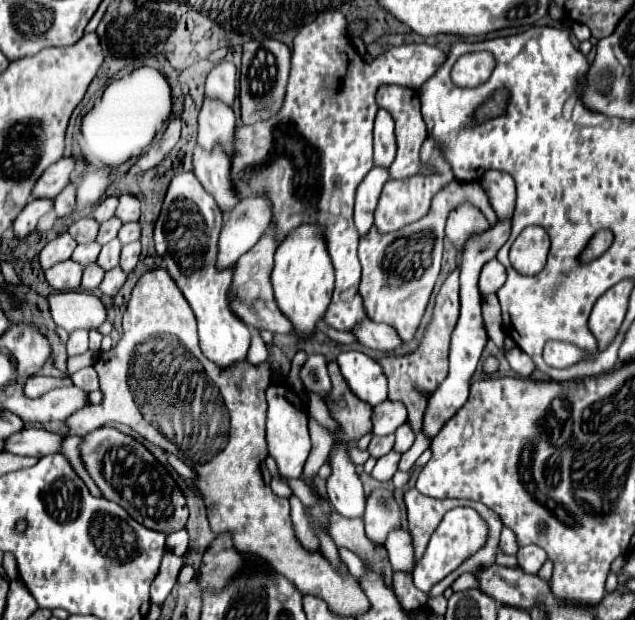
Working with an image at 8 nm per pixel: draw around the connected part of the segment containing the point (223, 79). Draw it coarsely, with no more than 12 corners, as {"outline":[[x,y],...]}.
{"outline":[[221,61],[207,75],[205,93],[233,105],[237,69]]}

